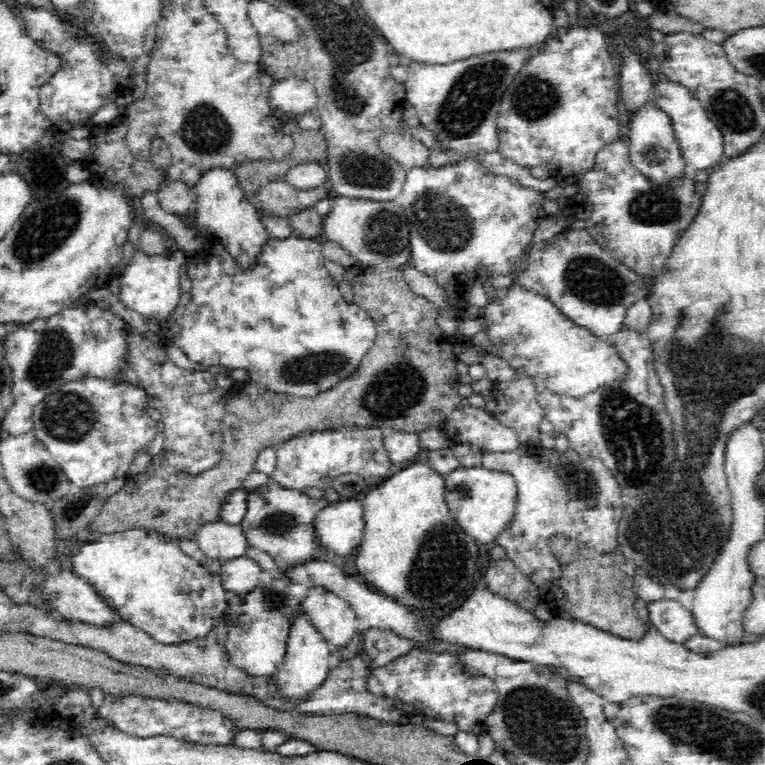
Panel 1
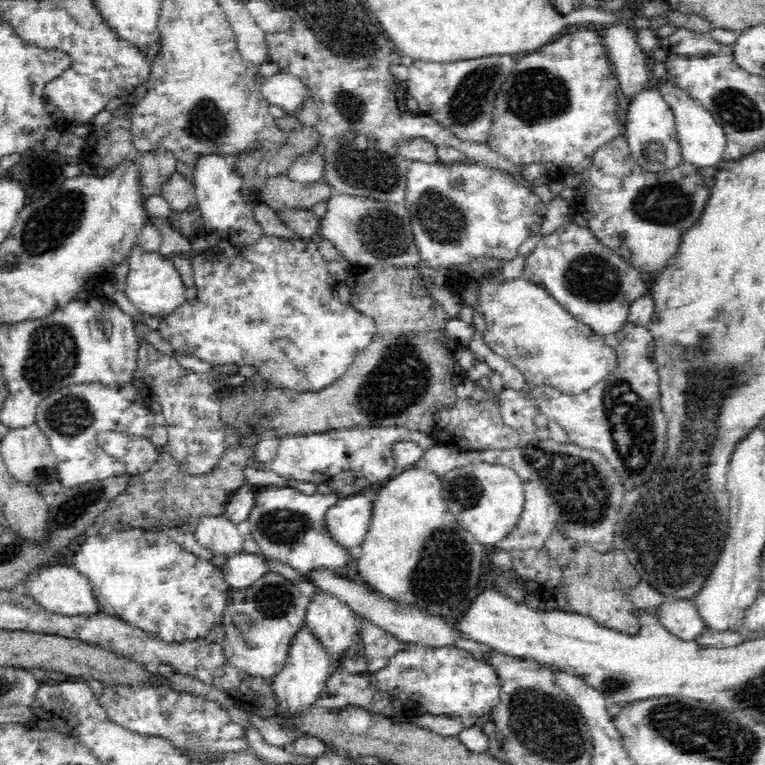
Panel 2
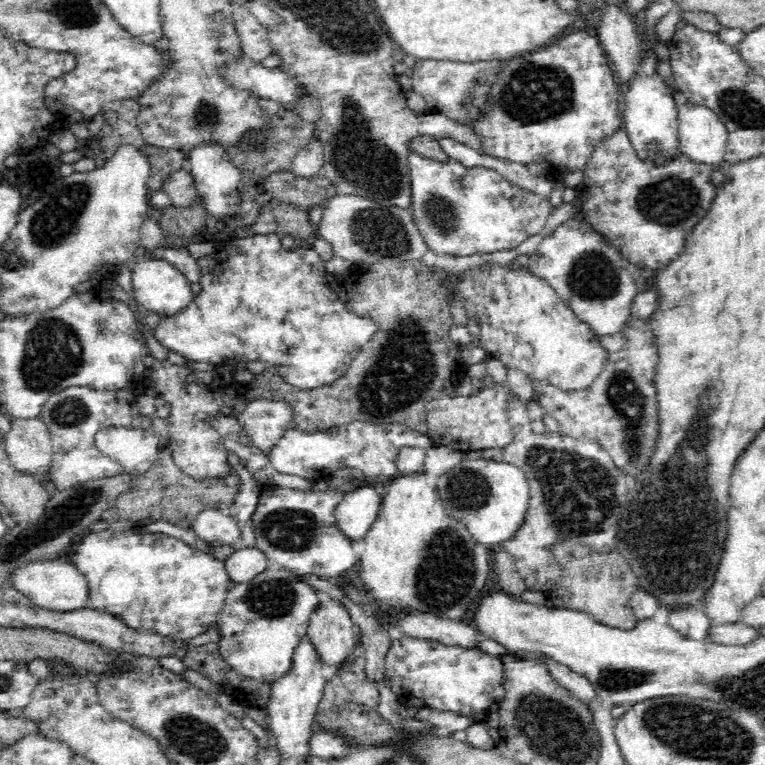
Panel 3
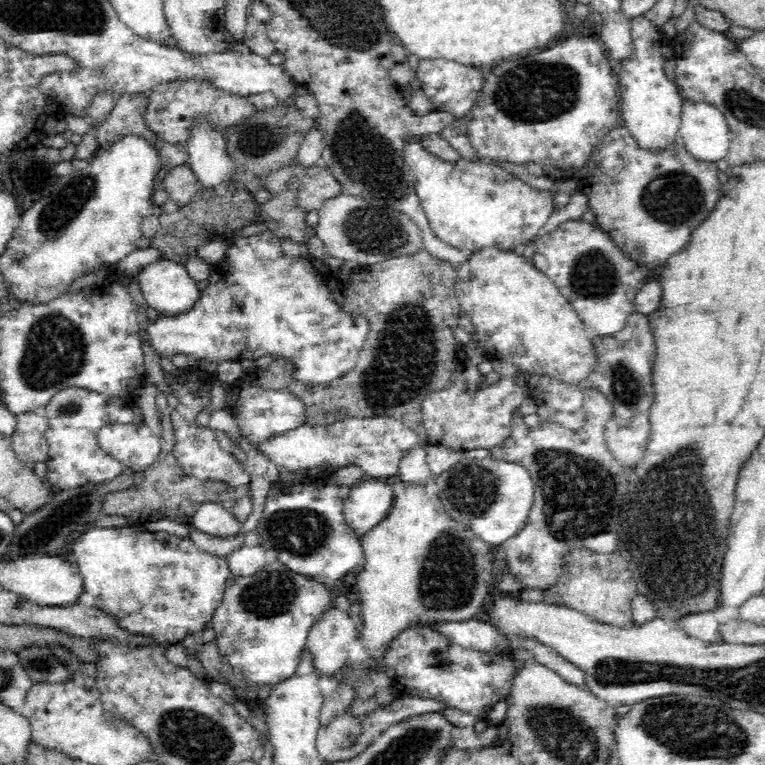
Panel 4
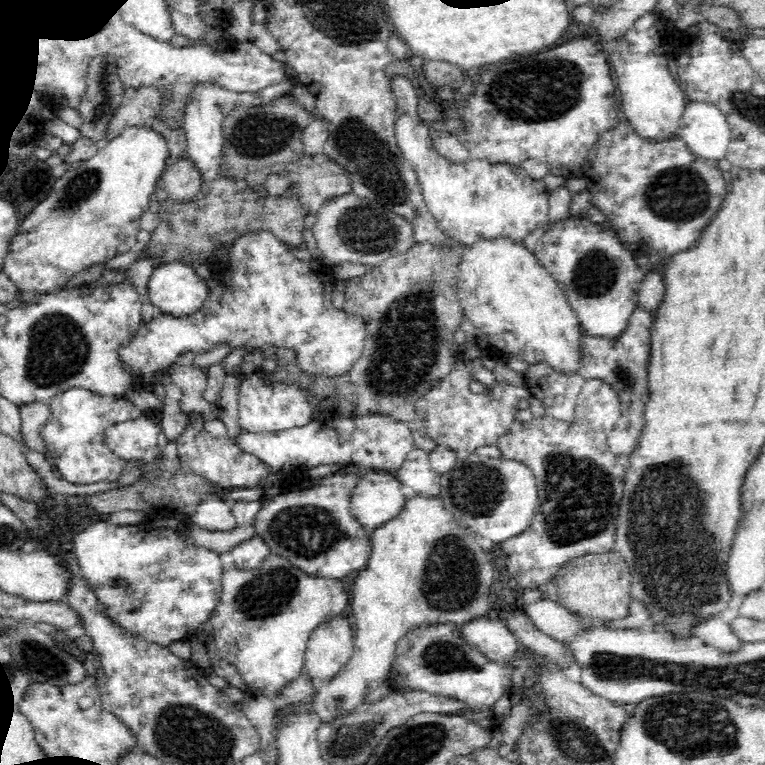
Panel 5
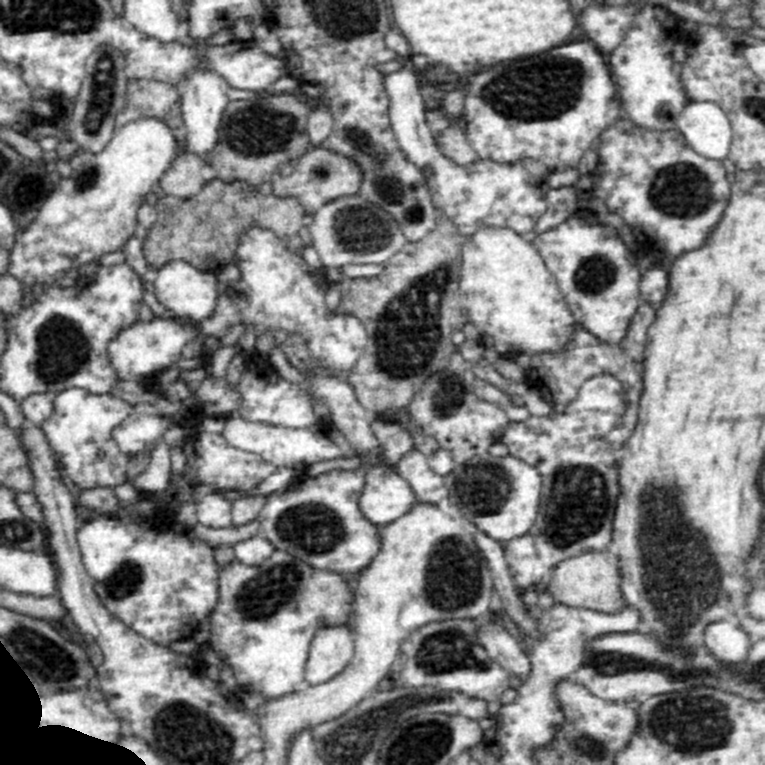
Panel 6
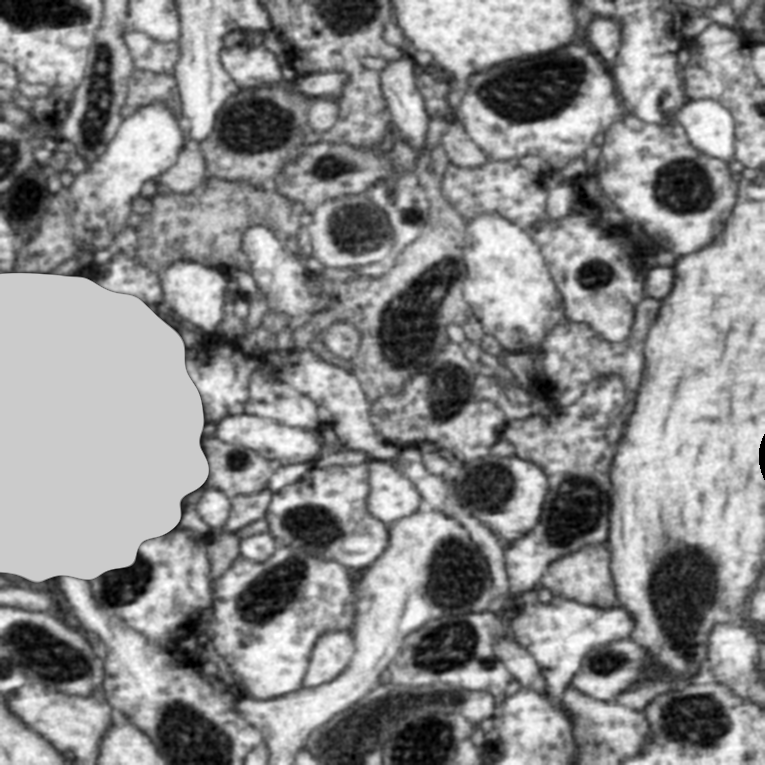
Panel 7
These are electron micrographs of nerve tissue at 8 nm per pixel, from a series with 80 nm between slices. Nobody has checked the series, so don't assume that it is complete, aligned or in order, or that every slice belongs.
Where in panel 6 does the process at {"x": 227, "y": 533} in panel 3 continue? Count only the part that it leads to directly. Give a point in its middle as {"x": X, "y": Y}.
{"x": 215, "y": 510}

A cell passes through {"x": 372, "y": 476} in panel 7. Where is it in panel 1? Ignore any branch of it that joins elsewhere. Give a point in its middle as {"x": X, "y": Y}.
{"x": 341, "y": 527}

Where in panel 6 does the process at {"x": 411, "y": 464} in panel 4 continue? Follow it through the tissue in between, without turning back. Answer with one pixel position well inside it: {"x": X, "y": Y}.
{"x": 414, "y": 466}

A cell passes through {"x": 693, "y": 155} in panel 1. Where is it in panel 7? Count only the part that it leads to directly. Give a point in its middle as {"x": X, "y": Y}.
{"x": 711, "y": 128}

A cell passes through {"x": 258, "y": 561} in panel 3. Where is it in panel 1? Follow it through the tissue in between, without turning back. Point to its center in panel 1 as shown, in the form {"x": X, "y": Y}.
{"x": 239, "y": 575}

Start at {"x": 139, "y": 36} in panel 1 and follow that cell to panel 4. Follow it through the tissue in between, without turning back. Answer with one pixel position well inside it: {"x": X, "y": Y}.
{"x": 140, "y": 5}

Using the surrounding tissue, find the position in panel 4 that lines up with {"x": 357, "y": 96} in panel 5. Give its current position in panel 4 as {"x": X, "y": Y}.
{"x": 357, "y": 96}

